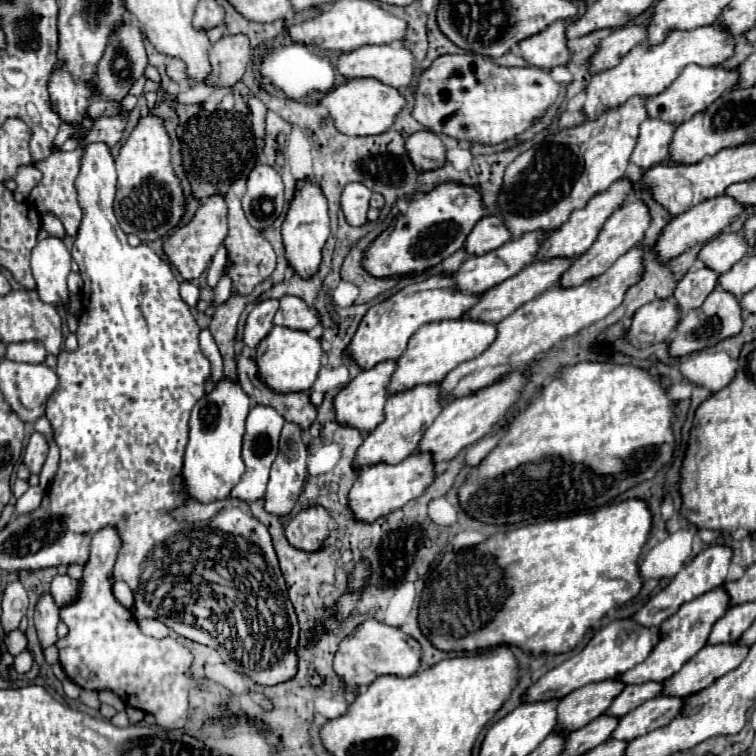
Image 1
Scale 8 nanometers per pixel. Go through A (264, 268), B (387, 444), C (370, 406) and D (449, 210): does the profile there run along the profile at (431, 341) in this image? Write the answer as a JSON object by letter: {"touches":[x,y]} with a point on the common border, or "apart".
{"A":"apart","B":{"touches":[414,386]},"C":{"touches":[390,378]},"D":"apart"}

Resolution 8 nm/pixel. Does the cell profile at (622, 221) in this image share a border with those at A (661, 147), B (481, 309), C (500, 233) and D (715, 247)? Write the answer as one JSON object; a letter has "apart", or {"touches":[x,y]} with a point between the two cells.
{"A":"apart","B":{"touches":[565,272]},"C":"apart","D":"apart"}

